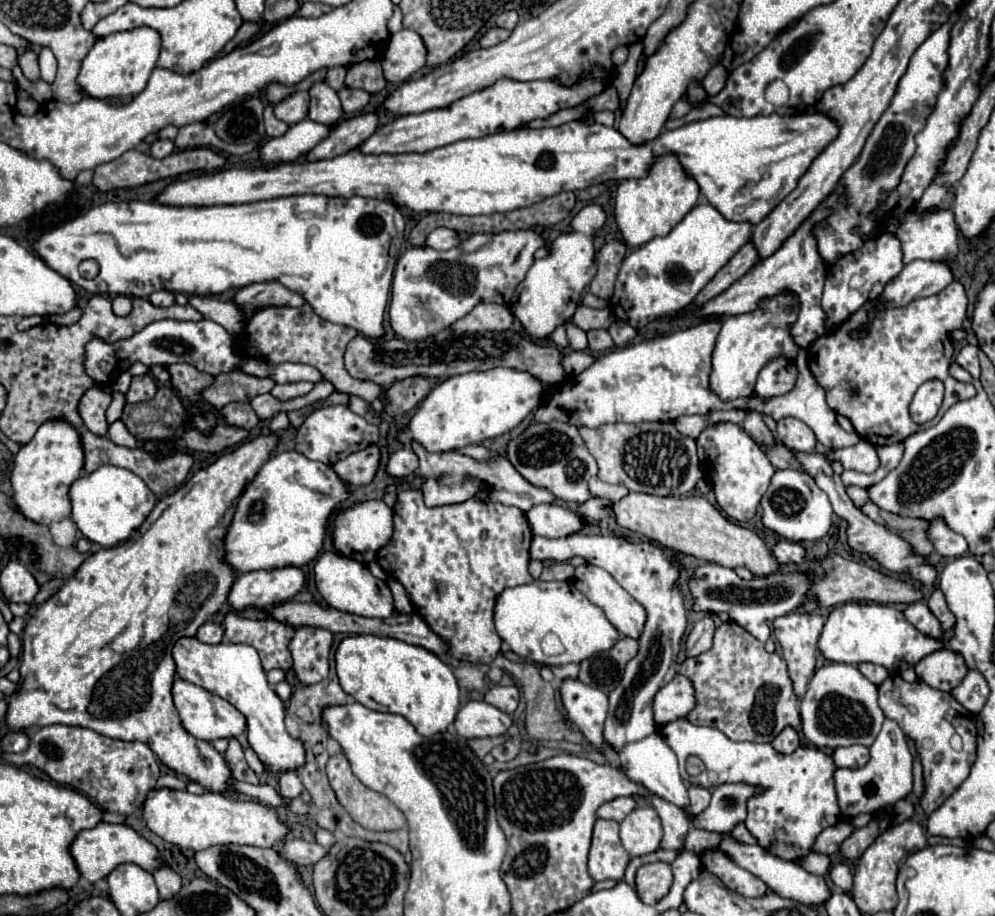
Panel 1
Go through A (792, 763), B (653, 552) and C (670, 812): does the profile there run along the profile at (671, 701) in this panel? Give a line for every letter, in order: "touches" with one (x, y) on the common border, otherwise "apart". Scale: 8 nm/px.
A: touches (673, 721)
B: touches (654, 698)
C: apart

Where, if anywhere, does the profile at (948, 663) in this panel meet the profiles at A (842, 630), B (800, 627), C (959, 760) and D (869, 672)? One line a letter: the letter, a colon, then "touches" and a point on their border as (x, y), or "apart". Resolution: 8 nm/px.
A: touches (926, 655)
B: apart
C: touches (933, 687)
D: apart

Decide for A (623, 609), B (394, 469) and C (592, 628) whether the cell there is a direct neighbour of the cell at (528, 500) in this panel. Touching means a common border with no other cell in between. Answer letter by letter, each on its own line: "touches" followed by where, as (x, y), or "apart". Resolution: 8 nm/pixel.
A: apart
B: touches (416, 455)
C: apart

